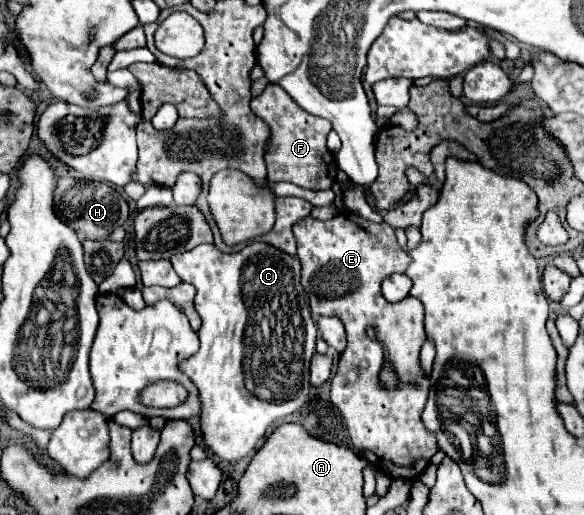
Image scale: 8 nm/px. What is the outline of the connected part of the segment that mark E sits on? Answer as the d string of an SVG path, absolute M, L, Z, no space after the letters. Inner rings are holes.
M336 214L332 220L316 220L312 216L302 218L292 228L294 238L298 242L298 258L302 264L302 288L306 290L310 298L312 314L326 314L336 316L346 328L348 346L340 354L338 370L332 378L332 390L330 400L332 404L342 412L346 428L350 432L350 440L354 448L372 464L378 468L384 468L386 474L392 474L392 478L414 478L418 476L430 458L438 452L434 436L424 428L420 414L424 410L430 380L424 378L420 370L420 348L426 342L426 330L424 330L424 306L416 298L404 298L400 302L388 302L380 292L380 282L393 273L405 273L410 266L410 254L404 252L398 242L394 228L386 222L370 222L360 220L352 214ZM390 358L394 364L400 386L394 392L386 392L378 388L378 370L382 368L384 360Z

